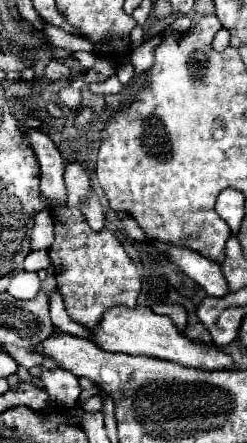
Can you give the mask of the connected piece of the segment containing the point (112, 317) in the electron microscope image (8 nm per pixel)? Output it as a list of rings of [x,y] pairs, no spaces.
[[[117,305],[113,309],[107,309],[105,315],[101,317],[101,323],[97,323],[91,329],[91,341],[109,353],[149,355],[149,357],[181,363],[185,367],[201,367],[201,369],[211,369],[211,371],[231,367],[231,357],[227,353],[223,353],[215,345],[207,347],[203,343],[189,341],[185,335],[177,331],[177,327],[173,325],[169,317],[157,315],[149,307],[143,307],[143,305],[135,305],[135,307]]]

